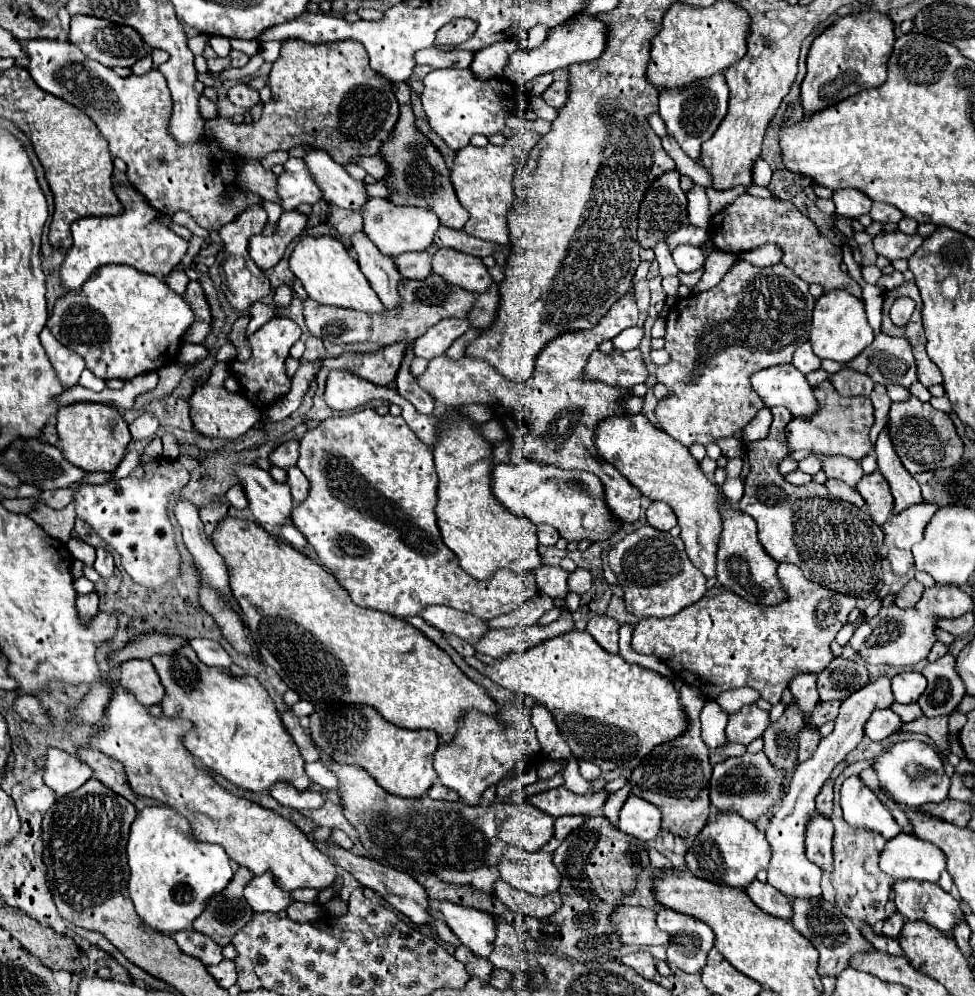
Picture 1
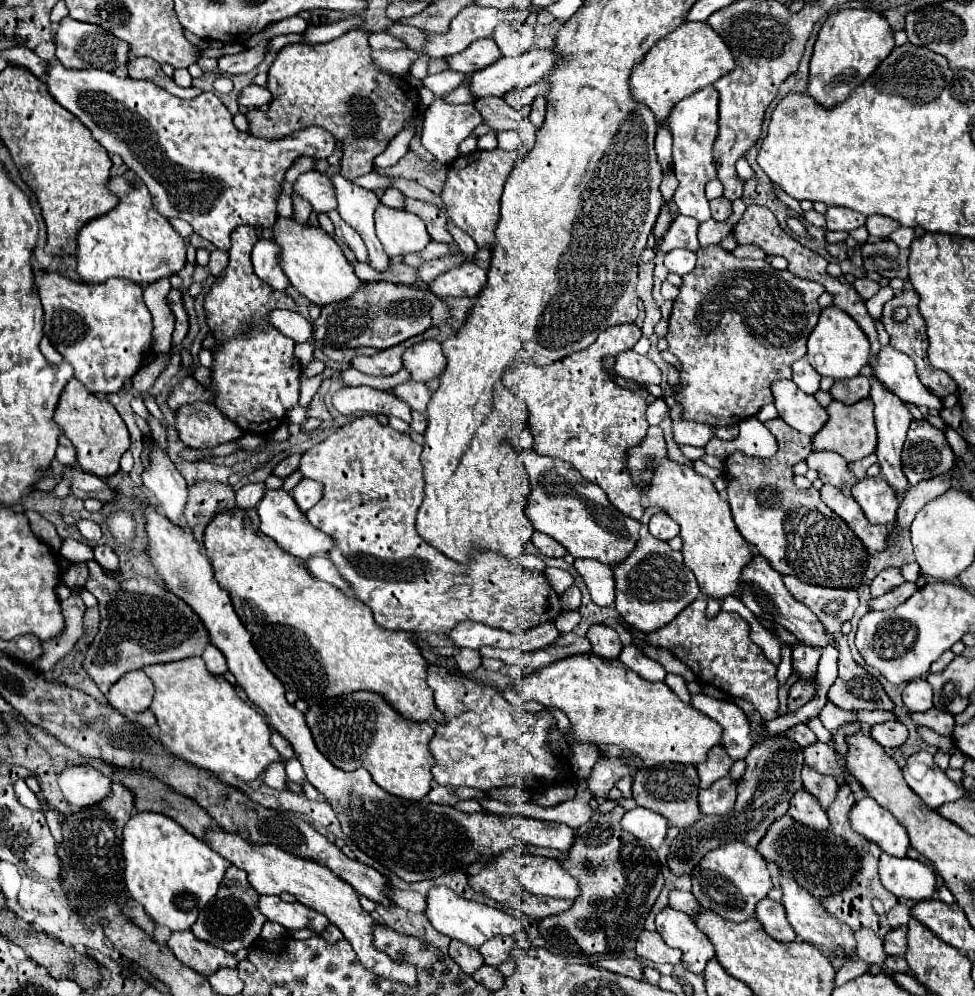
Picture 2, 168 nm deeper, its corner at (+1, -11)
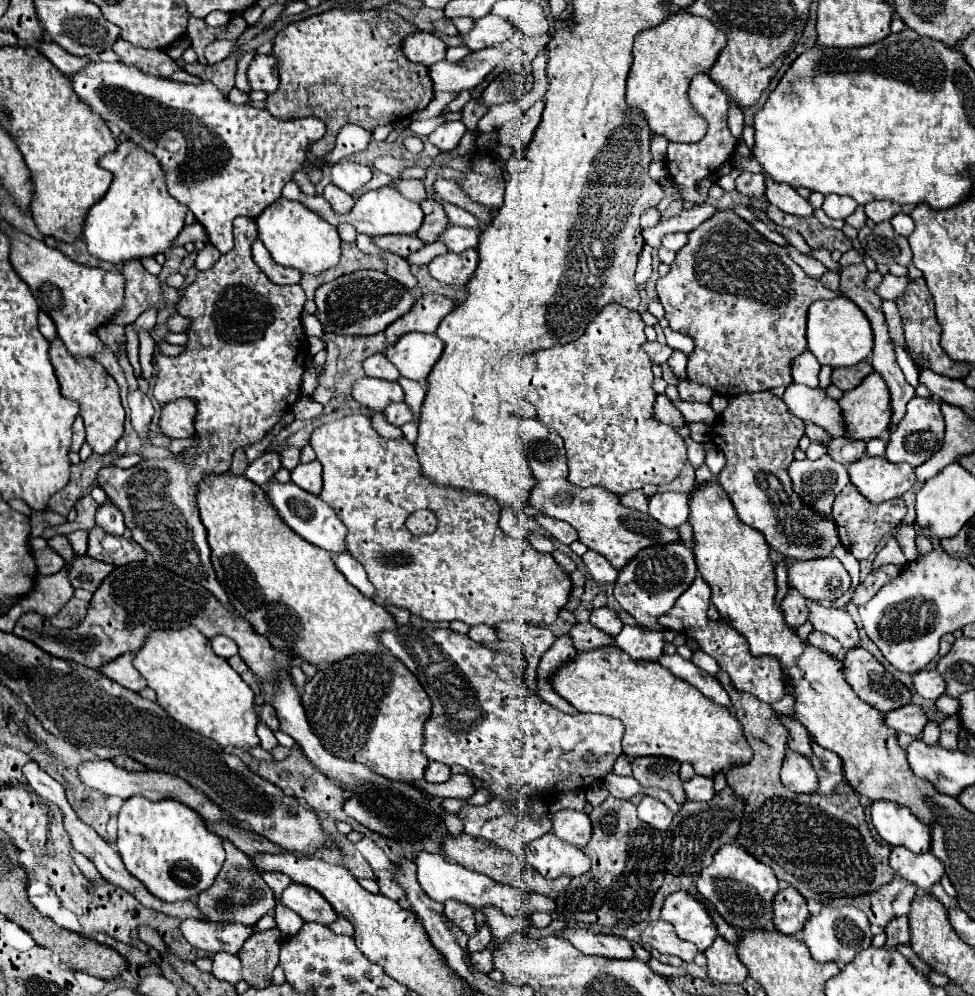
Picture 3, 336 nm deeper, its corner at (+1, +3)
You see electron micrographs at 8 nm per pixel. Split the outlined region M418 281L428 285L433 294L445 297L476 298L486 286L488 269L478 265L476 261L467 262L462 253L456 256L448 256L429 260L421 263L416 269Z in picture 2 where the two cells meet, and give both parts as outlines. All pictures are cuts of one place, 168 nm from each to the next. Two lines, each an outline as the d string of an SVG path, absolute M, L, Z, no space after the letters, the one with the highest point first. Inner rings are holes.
M457 253L456 256L436 258L421 263L421 266L416 269L418 281L429 285L437 276L443 274L445 271L451 270L451 268L463 263L463 261L466 261L464 255L462 253Z
M463 261L451 270L445 271L429 283L433 294L445 297L476 298L486 286L488 269L476 261Z

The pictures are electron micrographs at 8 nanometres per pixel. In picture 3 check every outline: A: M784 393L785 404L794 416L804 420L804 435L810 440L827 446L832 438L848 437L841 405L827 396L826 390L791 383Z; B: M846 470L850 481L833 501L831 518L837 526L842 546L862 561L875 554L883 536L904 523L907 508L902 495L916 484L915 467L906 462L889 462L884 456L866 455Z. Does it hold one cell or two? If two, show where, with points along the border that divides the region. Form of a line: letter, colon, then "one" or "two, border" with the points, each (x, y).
A: two, border (804, 421), (807, 420), (814, 423), (832, 437)
B: two, border (850, 480), (859, 491), (874, 503), (896, 496), (901, 497)

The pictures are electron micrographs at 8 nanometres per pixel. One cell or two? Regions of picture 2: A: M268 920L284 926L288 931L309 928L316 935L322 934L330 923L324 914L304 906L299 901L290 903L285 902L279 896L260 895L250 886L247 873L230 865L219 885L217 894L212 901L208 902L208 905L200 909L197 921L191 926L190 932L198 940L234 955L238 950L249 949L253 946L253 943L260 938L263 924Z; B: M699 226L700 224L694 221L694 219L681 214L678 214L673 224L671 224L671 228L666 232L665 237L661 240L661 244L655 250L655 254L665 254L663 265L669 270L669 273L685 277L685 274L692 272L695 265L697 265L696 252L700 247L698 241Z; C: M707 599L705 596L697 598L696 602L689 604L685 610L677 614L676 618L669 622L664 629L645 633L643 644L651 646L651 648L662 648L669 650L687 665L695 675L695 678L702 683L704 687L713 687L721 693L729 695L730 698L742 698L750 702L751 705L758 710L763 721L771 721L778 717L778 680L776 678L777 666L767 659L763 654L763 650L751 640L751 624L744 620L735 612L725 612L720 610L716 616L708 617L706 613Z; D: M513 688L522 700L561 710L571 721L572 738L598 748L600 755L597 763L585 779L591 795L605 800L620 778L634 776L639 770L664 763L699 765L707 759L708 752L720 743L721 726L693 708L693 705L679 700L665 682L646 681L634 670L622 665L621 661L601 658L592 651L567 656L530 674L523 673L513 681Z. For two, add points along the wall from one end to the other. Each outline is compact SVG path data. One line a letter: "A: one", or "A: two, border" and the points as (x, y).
A: two, border (260, 895), (257, 906), (267, 920)
B: two, border (695, 252), (687, 248), (678, 247), (671, 249), (665, 254)
C: one
D: one

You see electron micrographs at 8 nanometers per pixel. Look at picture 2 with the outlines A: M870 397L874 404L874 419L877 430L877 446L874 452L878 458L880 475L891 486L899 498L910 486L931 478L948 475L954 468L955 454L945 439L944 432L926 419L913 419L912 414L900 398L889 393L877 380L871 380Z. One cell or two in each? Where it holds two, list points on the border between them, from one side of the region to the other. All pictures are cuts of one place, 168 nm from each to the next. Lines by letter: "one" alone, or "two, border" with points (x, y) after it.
A: two, border (912, 418), (902, 443), (900, 456), (902, 473), (910, 485)

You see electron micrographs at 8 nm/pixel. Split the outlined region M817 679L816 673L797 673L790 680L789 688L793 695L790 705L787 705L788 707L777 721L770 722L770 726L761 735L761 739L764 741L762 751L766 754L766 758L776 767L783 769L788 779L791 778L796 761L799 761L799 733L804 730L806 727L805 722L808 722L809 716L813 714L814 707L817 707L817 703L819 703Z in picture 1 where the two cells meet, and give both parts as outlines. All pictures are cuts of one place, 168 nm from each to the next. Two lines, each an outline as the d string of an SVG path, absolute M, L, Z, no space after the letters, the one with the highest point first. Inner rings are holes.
M801 672L790 680L791 694L795 698L799 710L802 710L805 722L808 722L809 716L813 714L814 707L817 707L817 703L819 703L817 679L816 673Z
M792 698L787 706L777 721L770 722L761 739L764 741L762 751L766 758L776 767L783 769L789 779L796 761L799 761L799 733L806 725L795 698Z

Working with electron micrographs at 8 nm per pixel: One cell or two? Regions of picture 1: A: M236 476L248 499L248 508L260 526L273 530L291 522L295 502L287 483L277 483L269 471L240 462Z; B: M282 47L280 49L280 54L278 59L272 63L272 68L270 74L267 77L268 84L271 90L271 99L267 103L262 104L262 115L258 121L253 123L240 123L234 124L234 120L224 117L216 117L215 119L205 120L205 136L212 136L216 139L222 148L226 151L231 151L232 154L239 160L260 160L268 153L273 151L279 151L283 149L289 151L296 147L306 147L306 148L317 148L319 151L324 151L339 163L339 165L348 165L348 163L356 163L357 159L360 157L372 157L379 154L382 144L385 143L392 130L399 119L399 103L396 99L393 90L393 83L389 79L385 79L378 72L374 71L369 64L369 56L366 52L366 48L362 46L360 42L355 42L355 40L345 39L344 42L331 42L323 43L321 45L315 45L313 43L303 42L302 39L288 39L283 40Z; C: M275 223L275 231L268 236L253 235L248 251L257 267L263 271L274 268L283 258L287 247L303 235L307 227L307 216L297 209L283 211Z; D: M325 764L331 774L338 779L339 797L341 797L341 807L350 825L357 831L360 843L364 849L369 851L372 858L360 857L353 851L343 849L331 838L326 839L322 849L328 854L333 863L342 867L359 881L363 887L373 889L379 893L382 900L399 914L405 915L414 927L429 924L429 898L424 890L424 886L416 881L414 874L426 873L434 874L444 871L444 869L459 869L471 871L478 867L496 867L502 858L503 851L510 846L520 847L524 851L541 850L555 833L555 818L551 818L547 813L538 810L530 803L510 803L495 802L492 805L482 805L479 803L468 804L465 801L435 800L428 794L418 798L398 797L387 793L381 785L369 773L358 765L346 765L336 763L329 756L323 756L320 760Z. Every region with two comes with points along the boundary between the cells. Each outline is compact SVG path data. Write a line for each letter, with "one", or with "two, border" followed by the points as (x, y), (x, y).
A: one
B: one
C: one
D: two, border (372, 858), (393, 866), (413, 875)

